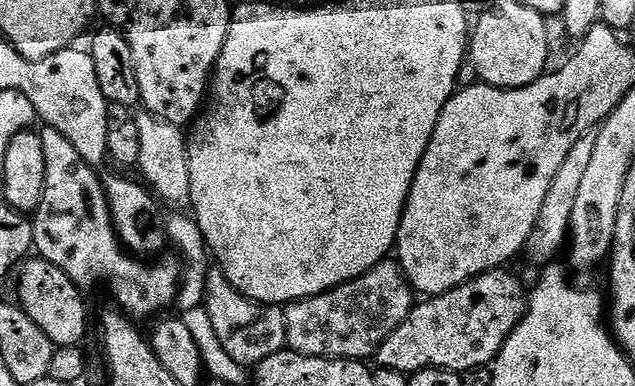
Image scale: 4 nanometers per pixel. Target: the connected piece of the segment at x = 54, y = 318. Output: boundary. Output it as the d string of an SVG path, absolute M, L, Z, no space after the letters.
M43 259L32 260L25 260L18 269L20 282L16 285L16 293L20 296L19 307L50 338L53 346L79 346L84 331L81 290L62 271L58 271L58 267L49 265Z

